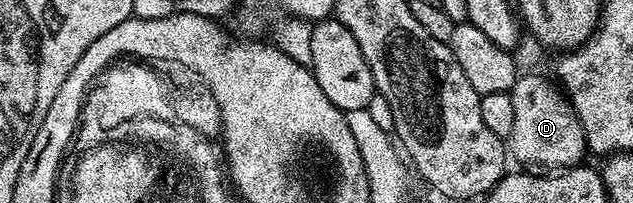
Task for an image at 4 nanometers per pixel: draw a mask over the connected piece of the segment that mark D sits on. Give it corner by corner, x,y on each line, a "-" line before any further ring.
540,73
520,75
509,96
514,109
513,132
507,139
512,156
528,174
548,175
564,169
571,169
584,161
587,154
587,141
584,129
576,118
575,109
567,100
558,85
552,84

